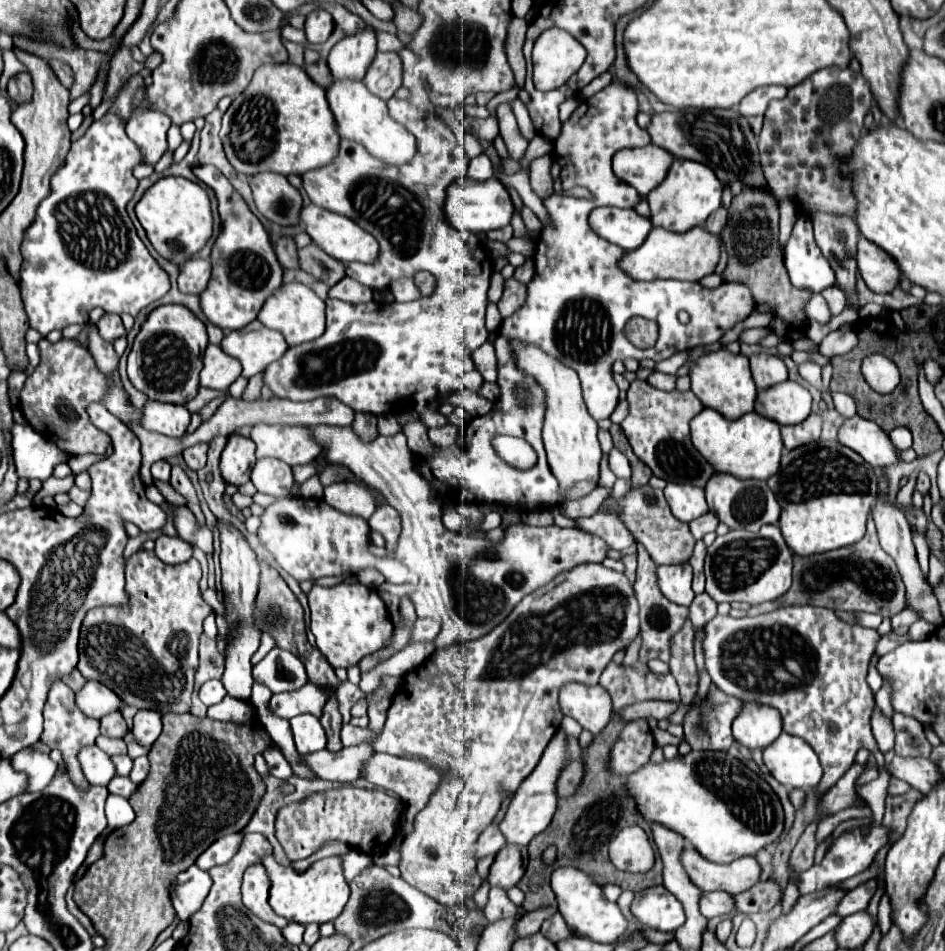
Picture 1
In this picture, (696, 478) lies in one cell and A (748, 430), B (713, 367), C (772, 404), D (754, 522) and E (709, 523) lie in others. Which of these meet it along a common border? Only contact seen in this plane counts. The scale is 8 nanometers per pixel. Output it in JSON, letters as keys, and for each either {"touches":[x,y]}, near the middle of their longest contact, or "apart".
{"A":{"touches":[695,446]},"B":{"touches":[697,398]},"C":"apart","D":{"touches":[709,480]},"E":"apart"}

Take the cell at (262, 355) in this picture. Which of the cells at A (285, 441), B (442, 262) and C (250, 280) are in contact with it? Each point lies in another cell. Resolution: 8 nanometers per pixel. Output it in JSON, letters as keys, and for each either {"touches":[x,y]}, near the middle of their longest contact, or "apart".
{"A":"apart","B":{"touches":[276,359]},"C":{"touches":[242,327]}}

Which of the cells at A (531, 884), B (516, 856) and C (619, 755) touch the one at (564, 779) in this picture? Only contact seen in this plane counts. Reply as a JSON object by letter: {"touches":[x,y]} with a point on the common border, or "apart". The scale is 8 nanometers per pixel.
{"A":{"touches":[579,782]},"B":"apart","C":"apart"}

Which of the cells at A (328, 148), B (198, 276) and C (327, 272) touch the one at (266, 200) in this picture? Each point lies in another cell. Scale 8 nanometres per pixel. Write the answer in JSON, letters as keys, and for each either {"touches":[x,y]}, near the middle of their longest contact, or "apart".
{"A":{"touches":[269,171]},"B":"apart","C":"apart"}

